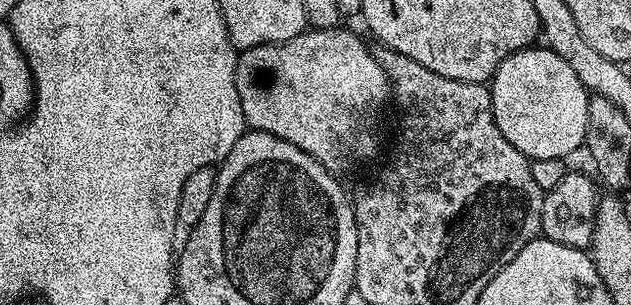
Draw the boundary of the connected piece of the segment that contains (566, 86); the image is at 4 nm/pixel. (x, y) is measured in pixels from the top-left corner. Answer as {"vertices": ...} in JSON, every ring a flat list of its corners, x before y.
{"vertices":[[535,45,512,53,496,69,488,86,492,97,492,113,500,133,508,137,508,141,512,141,512,145,516,145,516,149,520,149,520,153,524,153,527,159,566,159,577,147,579,150,585,144,588,105,592,96,584,85,580,85,580,77,576,77,572,68,561,57,556,57,556,53,552,53,549,47]]}

